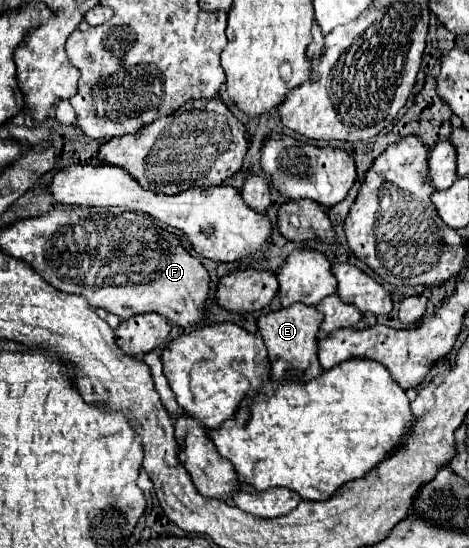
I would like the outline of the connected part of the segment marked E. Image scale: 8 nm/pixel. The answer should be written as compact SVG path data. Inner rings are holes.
M296 302L288 308L280 308L280 310L270 310L266 314L262 314L258 318L258 330L266 342L266 348L268 348L268 358L270 358L270 364L272 364L272 378L288 378L290 370L300 370L302 374L296 374L300 376L302 380L310 380L314 376L318 376L322 372L320 368L320 362L316 358L316 348L318 348L318 342L316 342L316 336L318 336L318 328L322 324L322 314L318 314L318 310L314 306L306 306L302 302Z

